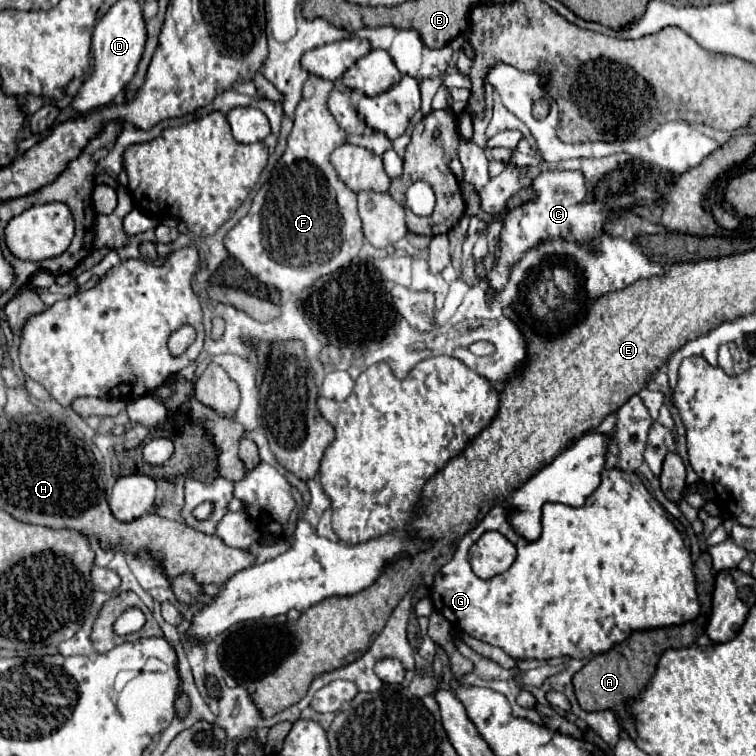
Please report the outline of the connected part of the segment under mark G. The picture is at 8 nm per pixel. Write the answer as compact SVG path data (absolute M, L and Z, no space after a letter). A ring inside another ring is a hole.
M606 469L602 473L600 487L582 507L544 503L540 521L542 535L536 541L528 541L514 531L508 523L510 513L512 509L496 505L472 531L462 537L452 561L448 561L434 577L430 591L434 609L470 637L496 645L508 651L514 659L552 659L564 655L586 659L622 643L632 631L680 625L698 615L700 603L696 595L690 548L683 534L670 521L654 495L648 493L636 473ZM484 531L500 531L518 549L518 557L512 567L490 581L478 579L468 565L468 549Z

